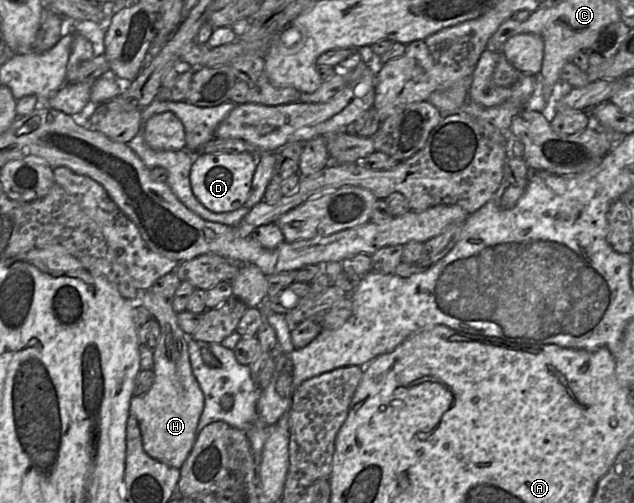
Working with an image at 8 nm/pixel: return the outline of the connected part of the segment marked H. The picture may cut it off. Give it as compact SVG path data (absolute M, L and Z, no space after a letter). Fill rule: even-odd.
M152 290L141 291L139 303L146 307L160 325L160 338L154 351L154 382L142 396L133 396L130 415L139 422L144 451L152 458L174 468L181 468L196 439L196 428L204 407L204 395L189 359L187 335L178 324L171 300Z

